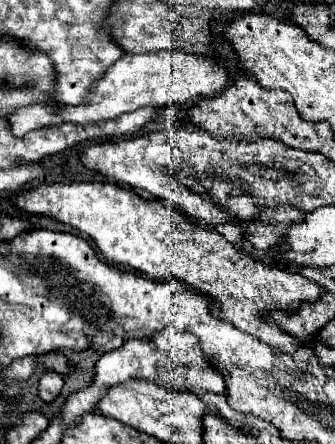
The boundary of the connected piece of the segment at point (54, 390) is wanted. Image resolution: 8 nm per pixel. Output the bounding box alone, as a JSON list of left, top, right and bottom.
[38,371,64,403]

